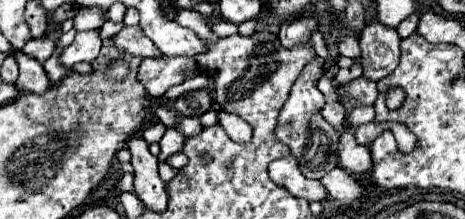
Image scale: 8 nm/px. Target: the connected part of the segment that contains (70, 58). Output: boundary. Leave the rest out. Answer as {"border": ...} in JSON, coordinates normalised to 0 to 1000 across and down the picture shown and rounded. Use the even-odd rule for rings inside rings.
{"border":[[[187,137],[187,146],[166,146],[157,201],[148,201],[131,247],[127,283],[153,320],[166,283],[200,283],[213,256],[217,228],[217,174],[213,137]]]}

